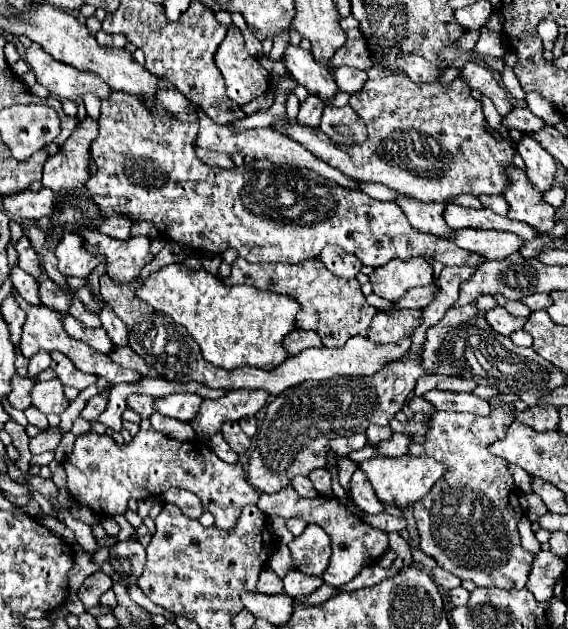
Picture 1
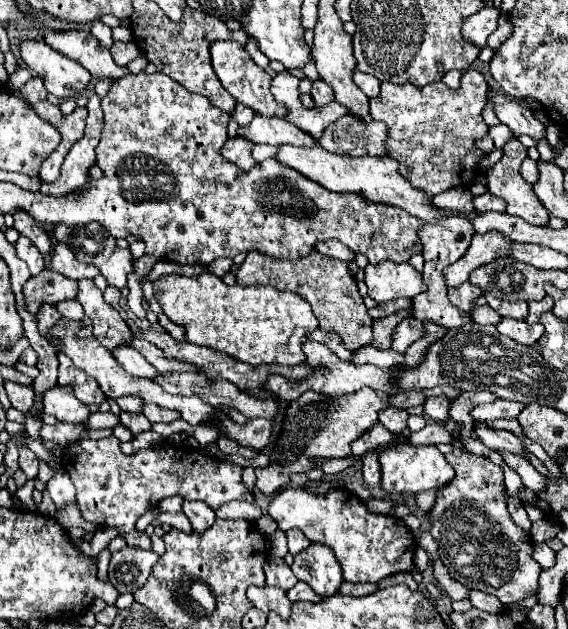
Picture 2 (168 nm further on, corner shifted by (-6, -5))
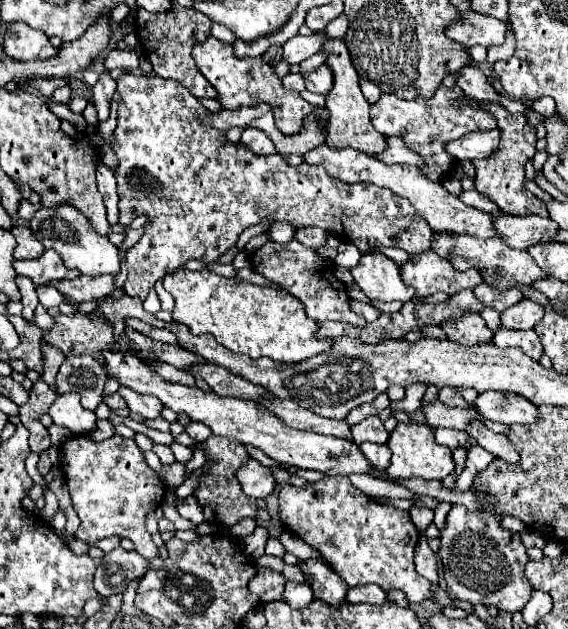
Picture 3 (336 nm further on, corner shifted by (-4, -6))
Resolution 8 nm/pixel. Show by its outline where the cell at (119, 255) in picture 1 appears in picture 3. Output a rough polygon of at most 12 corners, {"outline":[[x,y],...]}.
{"outline":[[74,206],[42,208],[30,228],[68,268],[120,274],[118,248]]}

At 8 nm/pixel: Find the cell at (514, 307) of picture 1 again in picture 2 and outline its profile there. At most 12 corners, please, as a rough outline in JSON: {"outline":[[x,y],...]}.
{"outline":[[484,293],[488,305],[502,317],[524,319],[526,301],[506,301]]}

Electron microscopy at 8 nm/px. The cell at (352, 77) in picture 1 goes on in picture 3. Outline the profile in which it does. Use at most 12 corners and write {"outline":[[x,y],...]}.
{"outline":[[360,80],[362,94],[370,104],[378,102],[380,88],[368,80]]}

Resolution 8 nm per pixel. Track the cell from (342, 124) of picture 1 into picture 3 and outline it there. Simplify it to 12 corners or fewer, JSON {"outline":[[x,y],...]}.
{"outline":[[386,136],[388,150],[376,154],[384,164],[424,164],[400,138]]}

